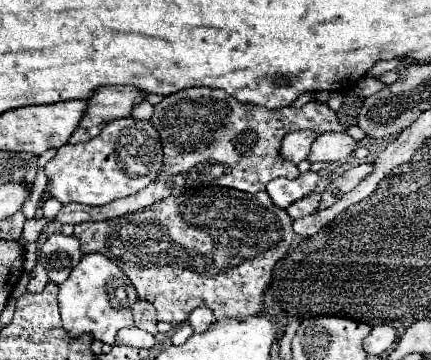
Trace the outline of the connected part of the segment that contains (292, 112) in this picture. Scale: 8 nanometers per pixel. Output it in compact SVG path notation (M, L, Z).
M185 88L171 96L165 96L163 102L155 106L155 114L151 118L157 128L165 162L159 176L141 192L113 200L105 206L83 206L83 204L65 204L53 220L31 218L25 222L21 244L29 244L39 238L41 228L49 222L61 224L81 224L81 222L99 222L113 216L123 216L147 208L167 196L179 196L191 188L203 186L225 186L241 192L261 192L273 178L297 178L299 170L295 164L281 160L279 148L285 134L295 130L315 130L321 132L345 132L347 128L339 124L335 112L321 102L307 102L301 108L285 106L285 108L261 108L255 104L241 104L225 90L211 88Z

